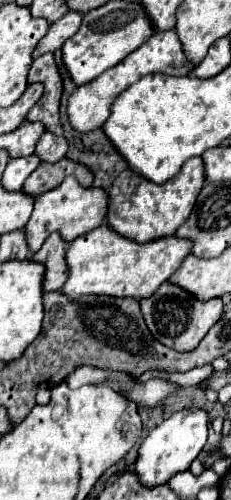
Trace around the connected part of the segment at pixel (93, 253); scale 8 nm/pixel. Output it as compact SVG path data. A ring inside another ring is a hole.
M101 225L69 243L65 253L69 277L61 287L61 293L69 301L77 301L83 295L133 297L137 301L147 299L153 291L157 291L157 287L167 281L167 277L171 277L179 269L181 261L189 255L189 249L189 241L175 235L139 245L121 237L119 233L113 233L107 225Z

